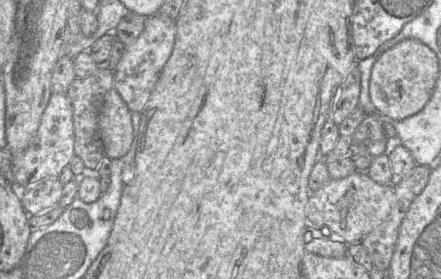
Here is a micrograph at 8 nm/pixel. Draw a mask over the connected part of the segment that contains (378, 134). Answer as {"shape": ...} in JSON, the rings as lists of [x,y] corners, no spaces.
{"shape":[[[379,113],[365,118],[351,136],[351,156],[388,154],[388,140]]]}

